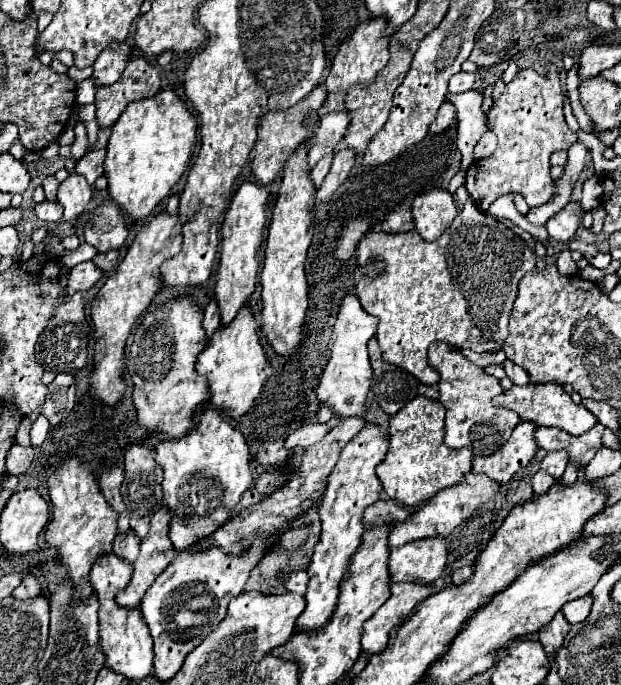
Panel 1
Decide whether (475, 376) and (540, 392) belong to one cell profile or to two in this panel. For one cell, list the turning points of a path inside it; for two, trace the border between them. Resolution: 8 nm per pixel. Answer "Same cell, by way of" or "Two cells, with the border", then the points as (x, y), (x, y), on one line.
Two cells, with the border (504, 391), (493, 399), (493, 405), (498, 408), (515, 411), (522, 420)

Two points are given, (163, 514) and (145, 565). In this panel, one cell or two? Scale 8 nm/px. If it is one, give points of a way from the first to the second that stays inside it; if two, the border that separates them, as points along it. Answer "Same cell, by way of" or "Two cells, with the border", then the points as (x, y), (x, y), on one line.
Same cell, by way of (144, 564)

